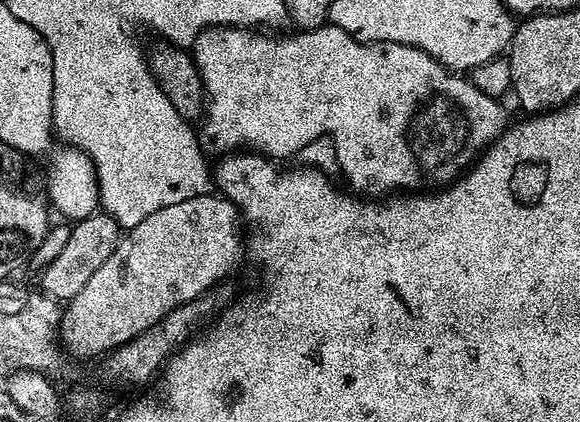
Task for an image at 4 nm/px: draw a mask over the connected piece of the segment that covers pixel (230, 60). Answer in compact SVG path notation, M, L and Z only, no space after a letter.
M328 22L319 28L297 30L294 33L294 36L277 37L277 34L266 34L261 30L218 26L206 28L199 34L196 43L191 46L192 55L200 58L201 77L207 93L207 111L200 125L202 128L199 128L199 140L210 153L213 151L217 152L216 154L232 154L238 150L252 150L274 162L280 162L289 155L297 154L301 148L321 136L331 136L335 142L335 153L338 154L340 175L343 174L349 179L350 186L354 188L352 191L365 198L385 198L396 193L393 192L396 188L440 190L452 184L507 127L505 112L501 109L502 101L498 97L483 94L483 90L474 86L472 79L449 71L421 48L406 44L362 44L342 28Z

